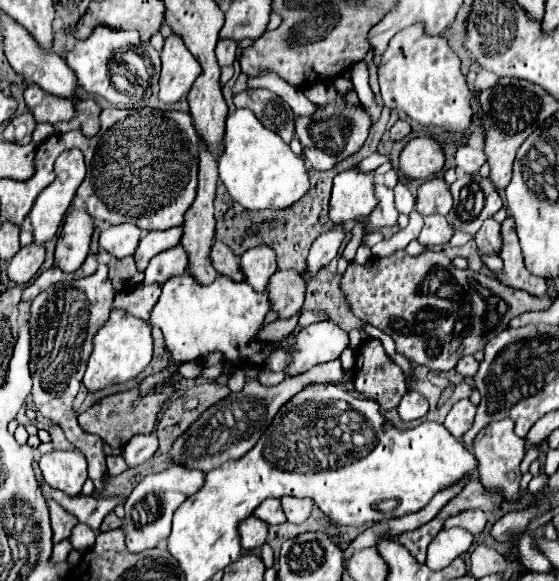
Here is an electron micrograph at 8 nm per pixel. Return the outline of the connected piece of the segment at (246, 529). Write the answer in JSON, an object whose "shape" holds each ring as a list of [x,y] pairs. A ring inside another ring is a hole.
{"shape":[[[248,517],[246,521],[240,523],[242,547],[248,549],[248,551],[254,551],[254,549],[262,547],[266,543],[266,535],[268,535],[268,523],[264,523],[256,517]]]}

